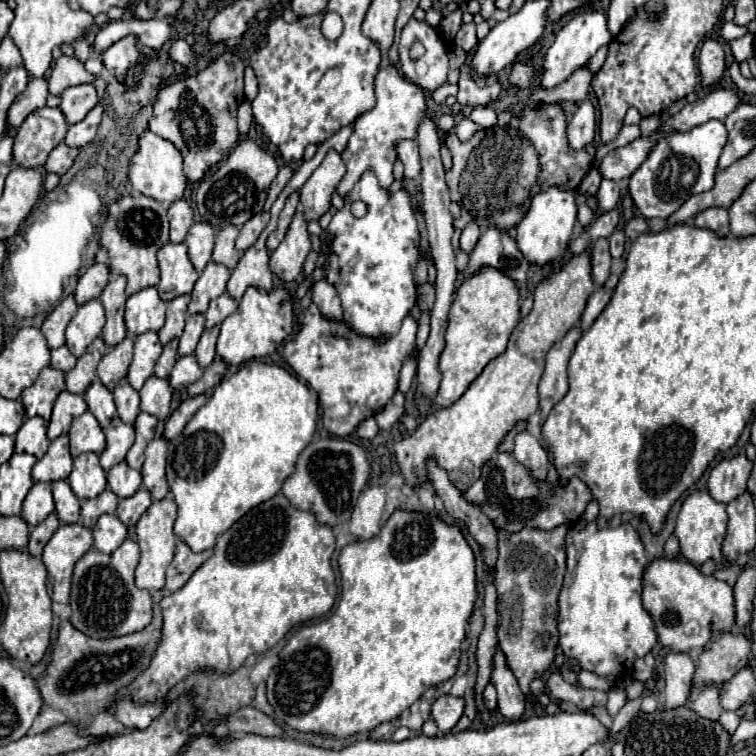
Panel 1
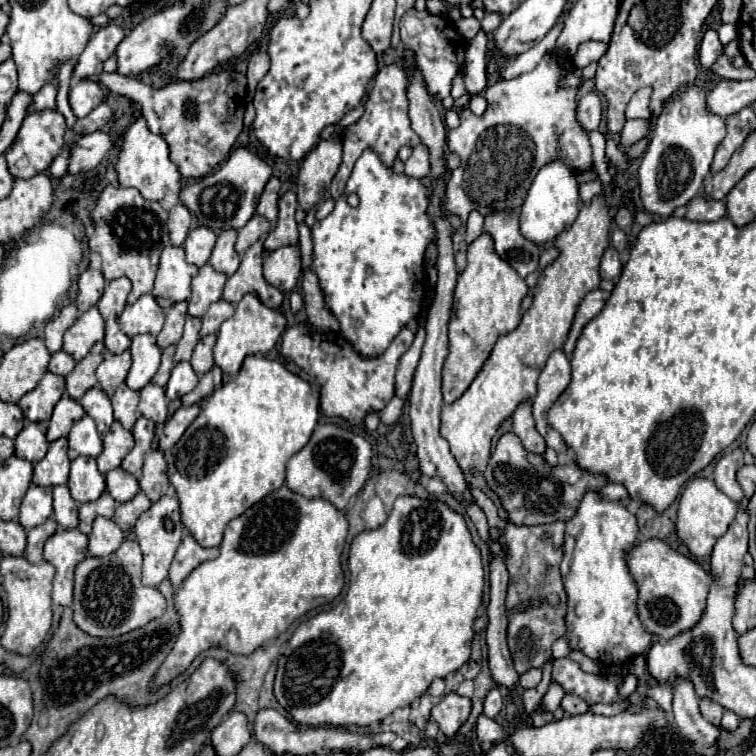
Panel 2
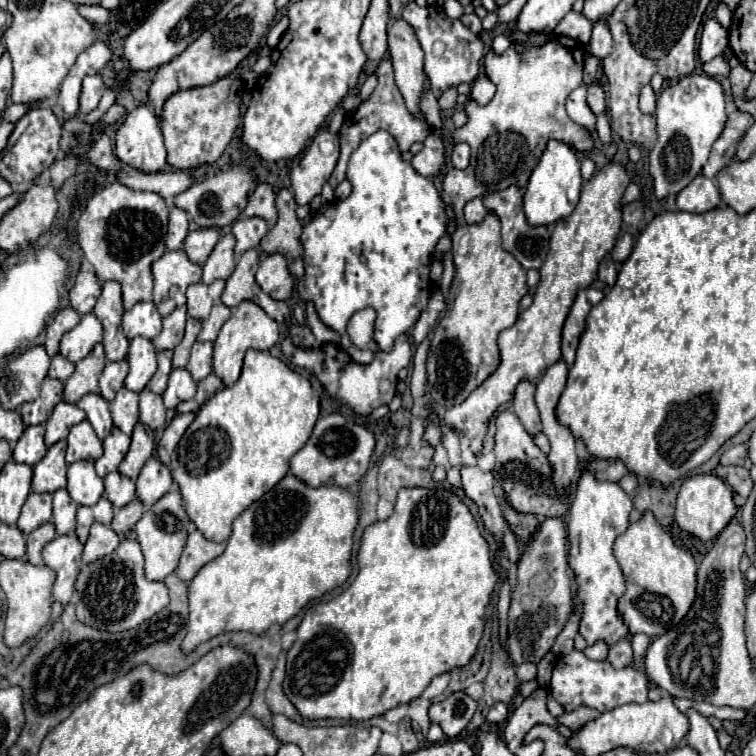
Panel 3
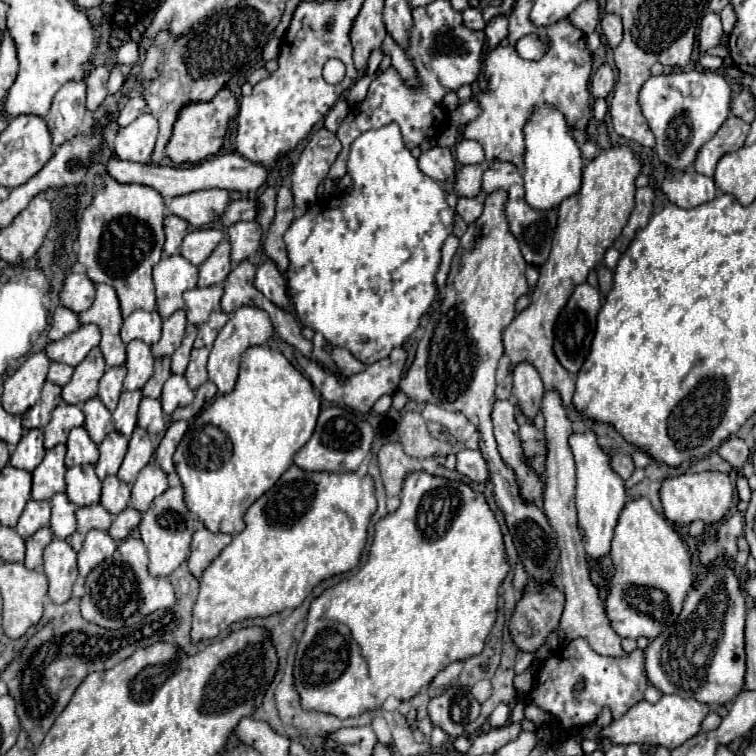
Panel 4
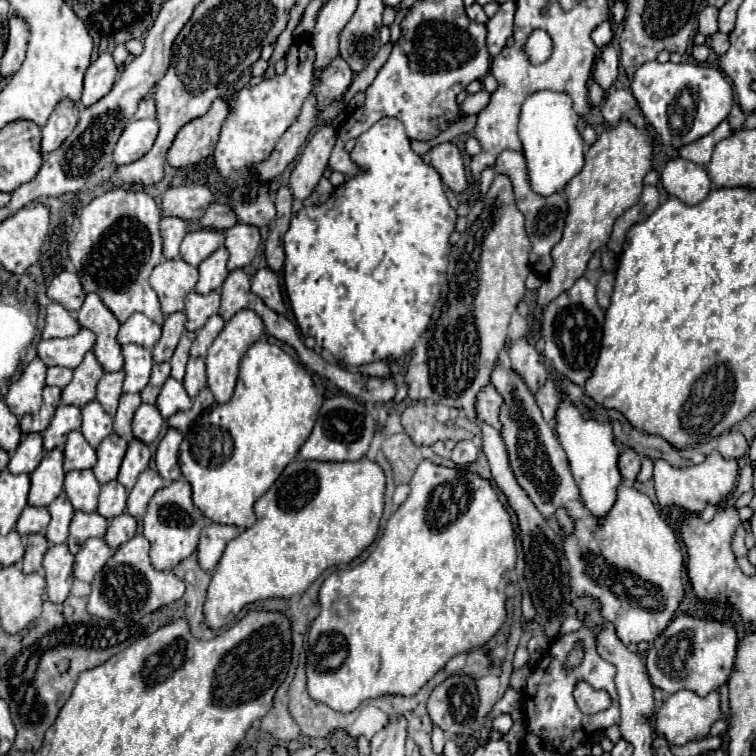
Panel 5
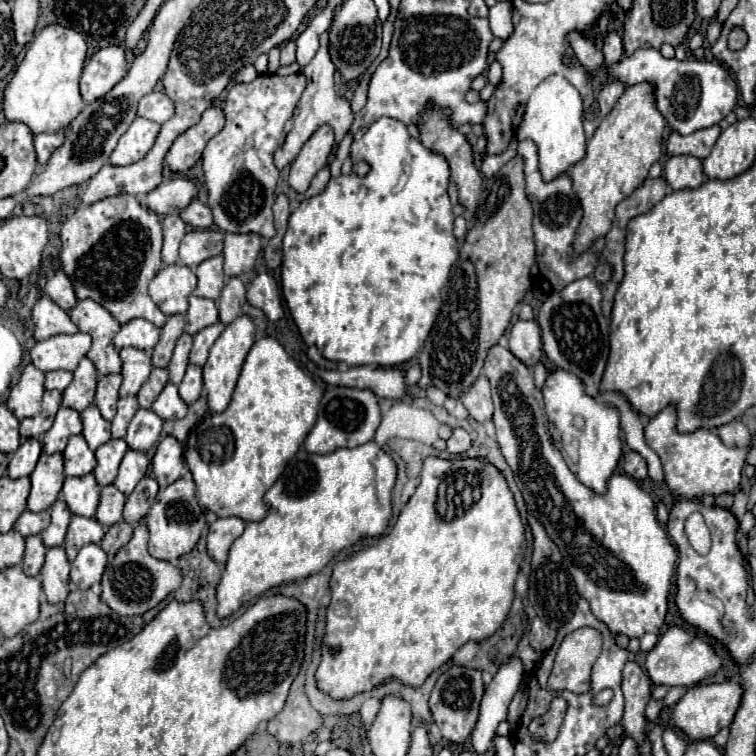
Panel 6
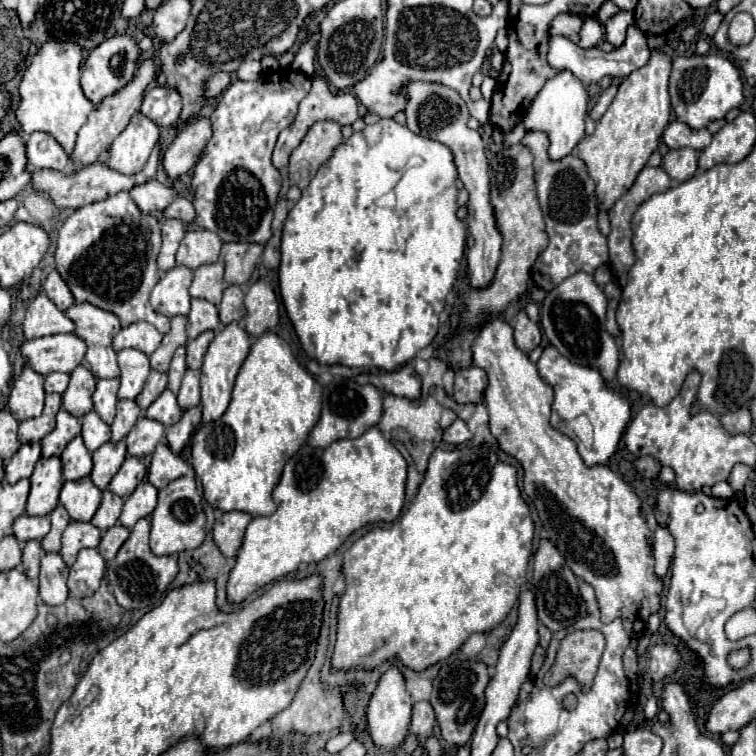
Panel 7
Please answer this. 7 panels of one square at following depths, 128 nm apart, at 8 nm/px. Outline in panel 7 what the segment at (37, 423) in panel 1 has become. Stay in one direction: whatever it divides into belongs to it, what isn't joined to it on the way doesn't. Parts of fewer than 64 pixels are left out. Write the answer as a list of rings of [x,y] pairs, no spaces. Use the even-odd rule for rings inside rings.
[[[38,442],[22,444],[20,450],[10,458],[10,462],[6,466],[6,480],[10,484],[16,484],[22,478],[30,478],[38,458],[40,458],[40,444]]]

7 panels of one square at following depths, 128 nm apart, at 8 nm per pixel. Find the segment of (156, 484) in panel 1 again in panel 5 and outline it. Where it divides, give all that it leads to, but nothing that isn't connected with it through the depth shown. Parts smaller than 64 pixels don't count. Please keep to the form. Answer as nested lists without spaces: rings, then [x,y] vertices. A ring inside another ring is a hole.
[[[144,470],[140,476],[138,476],[138,482],[136,486],[132,488],[130,496],[128,496],[128,504],[126,504],[126,510],[128,514],[132,514],[134,518],[142,518],[144,512],[146,512],[146,506],[150,502],[150,498],[156,494],[156,490],[160,490],[164,486],[160,474],[156,470]]]

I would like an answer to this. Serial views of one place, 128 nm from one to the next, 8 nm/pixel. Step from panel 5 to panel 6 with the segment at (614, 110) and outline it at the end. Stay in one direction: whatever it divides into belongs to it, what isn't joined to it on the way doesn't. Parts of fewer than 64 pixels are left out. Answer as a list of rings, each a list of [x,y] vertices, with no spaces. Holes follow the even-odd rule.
[[[612,82],[612,84],[606,84],[602,88],[602,92],[598,94],[598,104],[600,104],[602,116],[606,116],[612,110],[612,106],[622,96],[622,92],[624,92],[624,84],[620,84],[620,82]]]

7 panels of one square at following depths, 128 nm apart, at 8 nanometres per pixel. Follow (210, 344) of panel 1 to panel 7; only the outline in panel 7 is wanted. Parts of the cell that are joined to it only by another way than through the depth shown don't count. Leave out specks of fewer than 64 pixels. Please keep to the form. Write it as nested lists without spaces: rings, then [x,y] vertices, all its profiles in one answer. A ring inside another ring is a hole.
[[[188,370],[182,378],[178,392],[178,404],[182,410],[194,408],[200,404],[200,370]]]

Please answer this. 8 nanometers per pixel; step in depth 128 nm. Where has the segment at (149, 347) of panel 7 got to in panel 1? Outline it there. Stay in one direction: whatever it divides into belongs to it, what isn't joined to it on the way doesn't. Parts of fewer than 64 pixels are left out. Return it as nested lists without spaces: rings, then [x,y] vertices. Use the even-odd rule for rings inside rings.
[[[144,288],[130,296],[124,314],[128,336],[136,338],[148,330],[158,332],[164,326],[164,312],[166,304],[160,300],[156,288]]]

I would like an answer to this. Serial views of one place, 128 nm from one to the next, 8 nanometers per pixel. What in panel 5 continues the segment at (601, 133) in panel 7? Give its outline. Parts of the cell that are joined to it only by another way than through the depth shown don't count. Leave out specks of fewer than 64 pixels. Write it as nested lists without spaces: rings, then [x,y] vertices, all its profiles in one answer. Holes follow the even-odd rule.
[[[622,118],[616,126],[606,128],[588,148],[584,168],[566,184],[570,212],[566,218],[564,236],[552,250],[554,268],[538,288],[538,312],[558,294],[566,292],[586,272],[586,264],[594,250],[604,248],[608,242],[614,220],[636,204],[636,200],[640,200],[644,176],[650,172],[650,168],[652,134],[646,128],[636,128],[626,118]]]

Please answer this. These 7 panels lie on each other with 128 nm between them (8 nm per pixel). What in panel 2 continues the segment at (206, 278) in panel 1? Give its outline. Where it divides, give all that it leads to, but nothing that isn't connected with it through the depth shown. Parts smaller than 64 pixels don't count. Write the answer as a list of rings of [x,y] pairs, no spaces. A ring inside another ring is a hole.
[[[210,264],[202,266],[198,276],[192,280],[192,298],[188,300],[188,314],[202,318],[208,306],[222,298],[226,274],[216,272]]]

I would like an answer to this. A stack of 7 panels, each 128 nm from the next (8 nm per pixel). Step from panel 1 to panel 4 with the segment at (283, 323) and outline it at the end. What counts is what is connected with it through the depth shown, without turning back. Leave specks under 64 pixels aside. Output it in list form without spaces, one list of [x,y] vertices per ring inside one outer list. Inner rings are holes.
[[[244,306],[244,308],[238,308],[236,312],[230,314],[228,324],[220,330],[218,338],[214,340],[214,346],[210,350],[210,358],[207,362],[208,376],[216,384],[220,396],[232,392],[236,378],[238,378],[238,366],[240,366],[242,352],[250,346],[264,344],[270,336],[272,336],[272,322],[270,322],[270,316],[264,310],[254,308],[254,306]]]

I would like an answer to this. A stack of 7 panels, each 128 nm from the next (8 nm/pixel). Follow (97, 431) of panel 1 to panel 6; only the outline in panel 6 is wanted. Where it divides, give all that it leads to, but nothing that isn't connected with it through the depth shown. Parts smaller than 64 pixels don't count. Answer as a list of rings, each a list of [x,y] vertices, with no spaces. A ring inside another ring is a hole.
[[[72,436],[64,450],[64,472],[66,476],[90,474],[96,466],[94,452],[88,448],[82,436]]]

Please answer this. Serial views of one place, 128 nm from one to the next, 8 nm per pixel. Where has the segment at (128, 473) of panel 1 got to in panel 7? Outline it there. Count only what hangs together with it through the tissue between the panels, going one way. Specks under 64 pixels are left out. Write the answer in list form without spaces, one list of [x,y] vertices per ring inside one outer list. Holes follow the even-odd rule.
[[[104,490],[102,504],[100,504],[100,508],[96,510],[96,514],[92,518],[92,524],[100,530],[112,528],[118,522],[118,516],[122,512],[122,504],[124,504],[124,500],[120,496],[112,494],[110,490]]]

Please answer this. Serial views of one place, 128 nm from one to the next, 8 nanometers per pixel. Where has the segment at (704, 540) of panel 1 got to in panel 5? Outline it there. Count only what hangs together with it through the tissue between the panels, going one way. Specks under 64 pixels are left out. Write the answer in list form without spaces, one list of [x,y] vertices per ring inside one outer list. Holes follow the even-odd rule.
[[[716,450],[708,452],[702,464],[686,468],[670,466],[666,460],[654,460],[654,482],[660,506],[680,506],[686,512],[702,512],[706,504],[720,506],[732,492],[736,478],[738,478],[736,460],[726,460]]]

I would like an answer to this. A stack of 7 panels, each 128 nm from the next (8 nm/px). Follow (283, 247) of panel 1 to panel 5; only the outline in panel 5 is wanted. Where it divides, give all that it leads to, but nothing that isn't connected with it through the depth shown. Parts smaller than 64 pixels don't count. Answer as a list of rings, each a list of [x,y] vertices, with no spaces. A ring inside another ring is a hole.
[[[262,268],[262,270],[256,272],[256,276],[252,278],[252,292],[256,296],[260,296],[264,300],[264,304],[268,308],[272,308],[276,314],[284,314],[286,306],[284,306],[284,300],[282,300],[280,282],[278,282],[278,276],[272,270]]]

